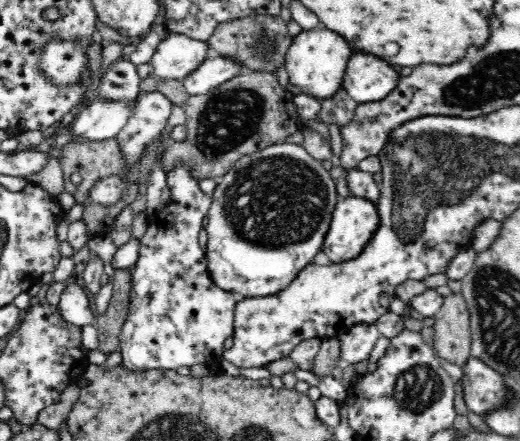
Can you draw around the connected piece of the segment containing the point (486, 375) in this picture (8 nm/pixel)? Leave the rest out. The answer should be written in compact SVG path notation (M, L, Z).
M472 354L463 362L461 368L462 372L464 372L461 381L464 394L463 398L468 410L484 416L486 411L504 403L504 379L502 379L500 373L484 363L482 359Z

